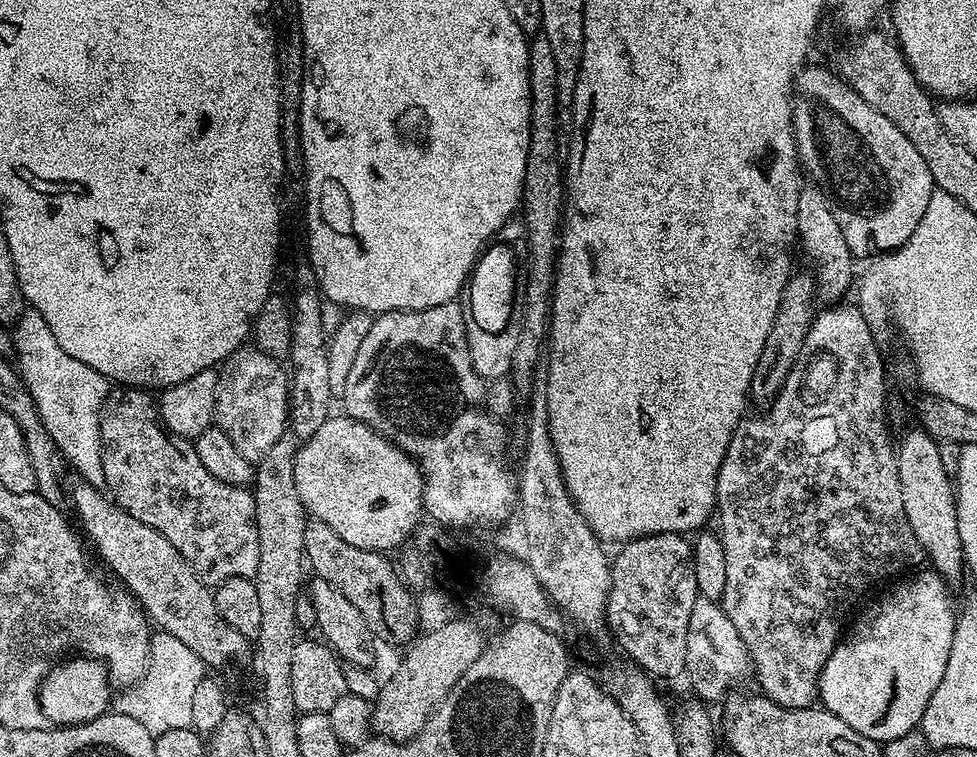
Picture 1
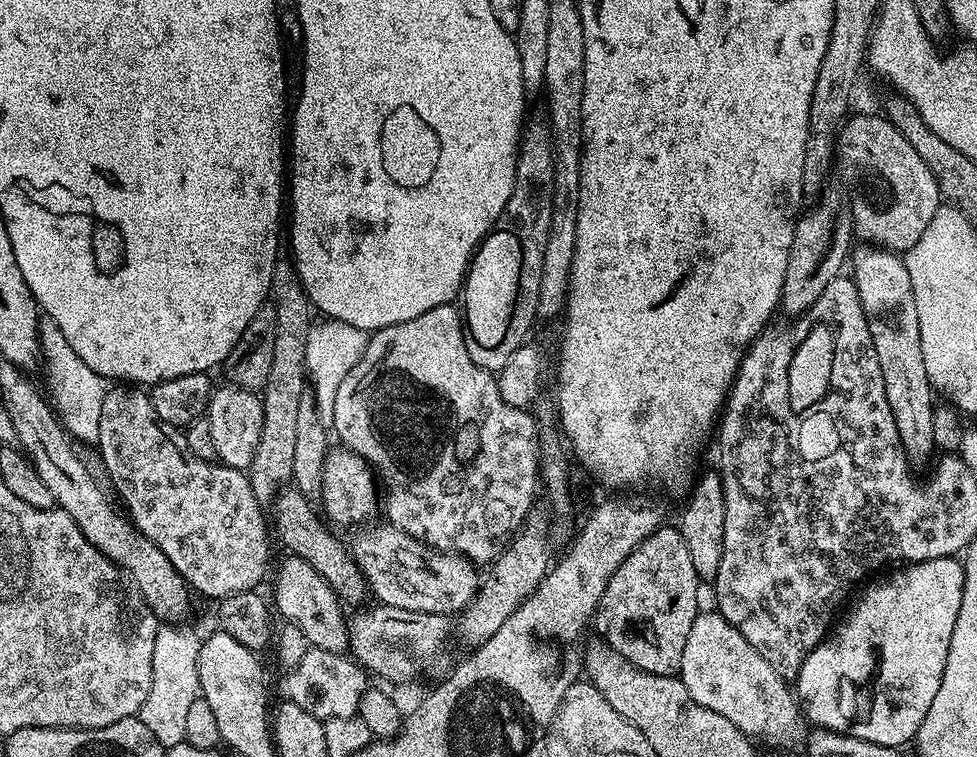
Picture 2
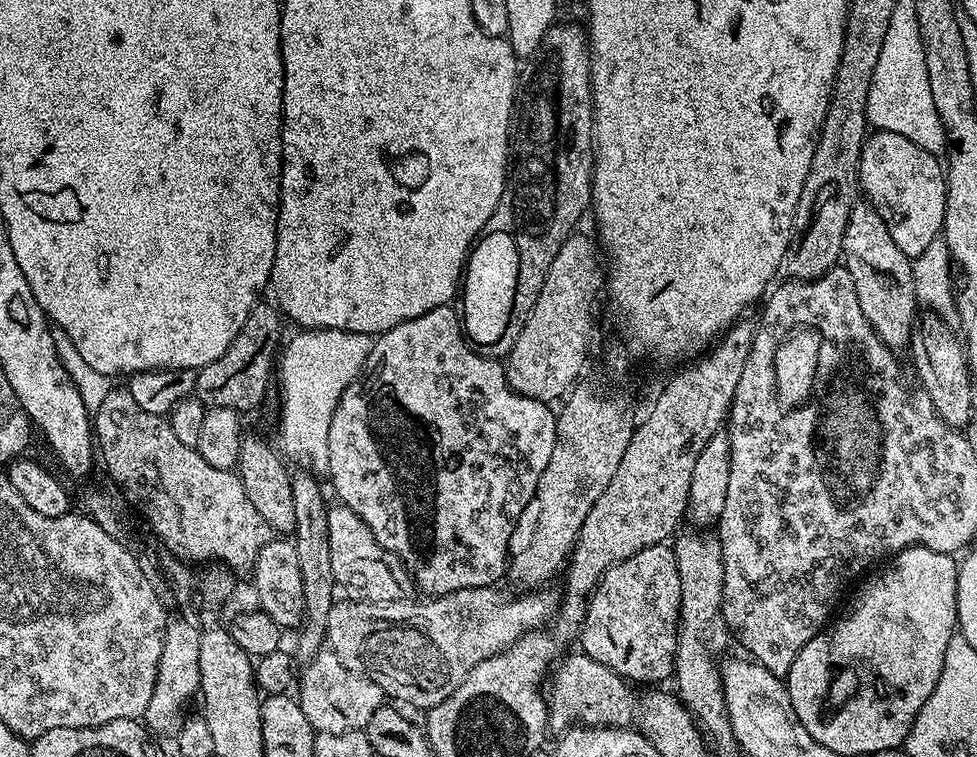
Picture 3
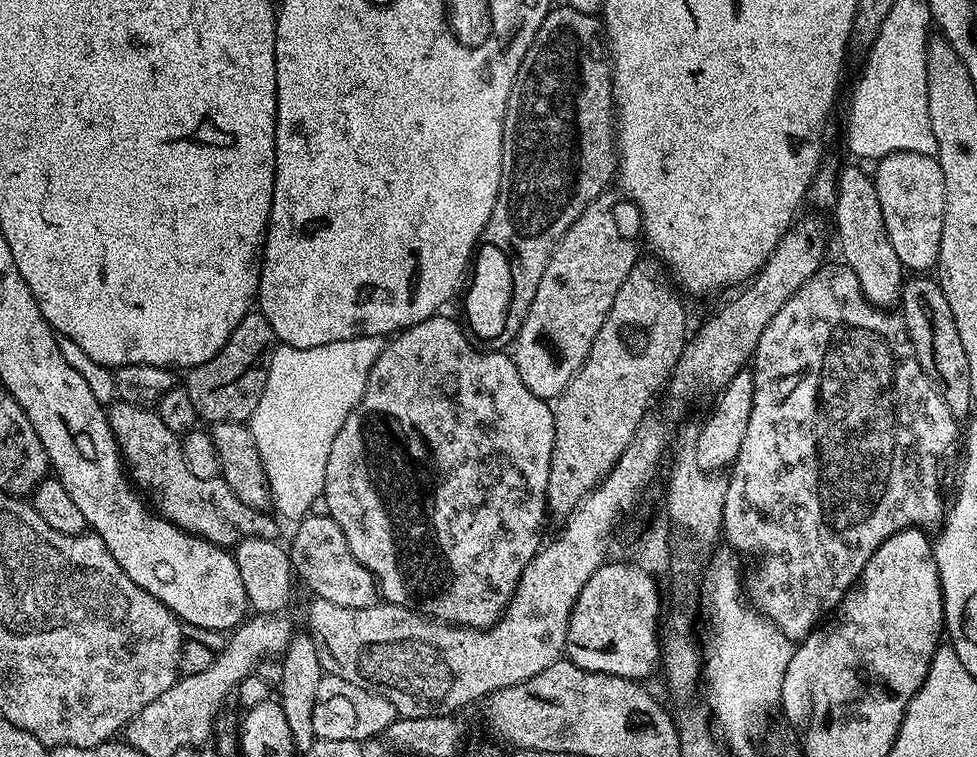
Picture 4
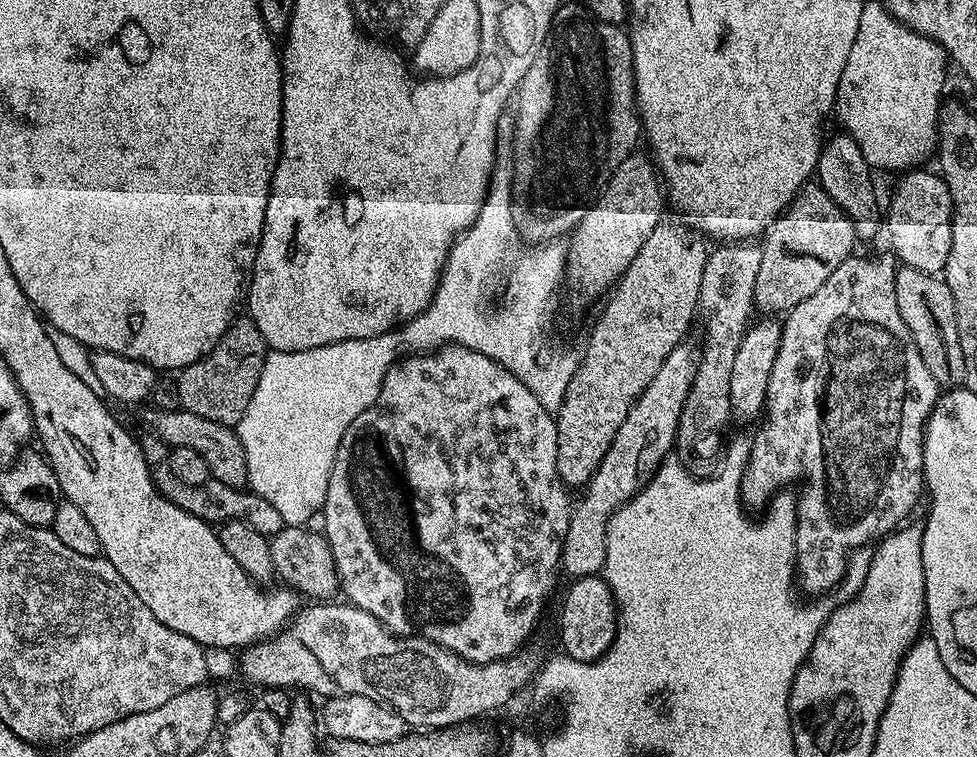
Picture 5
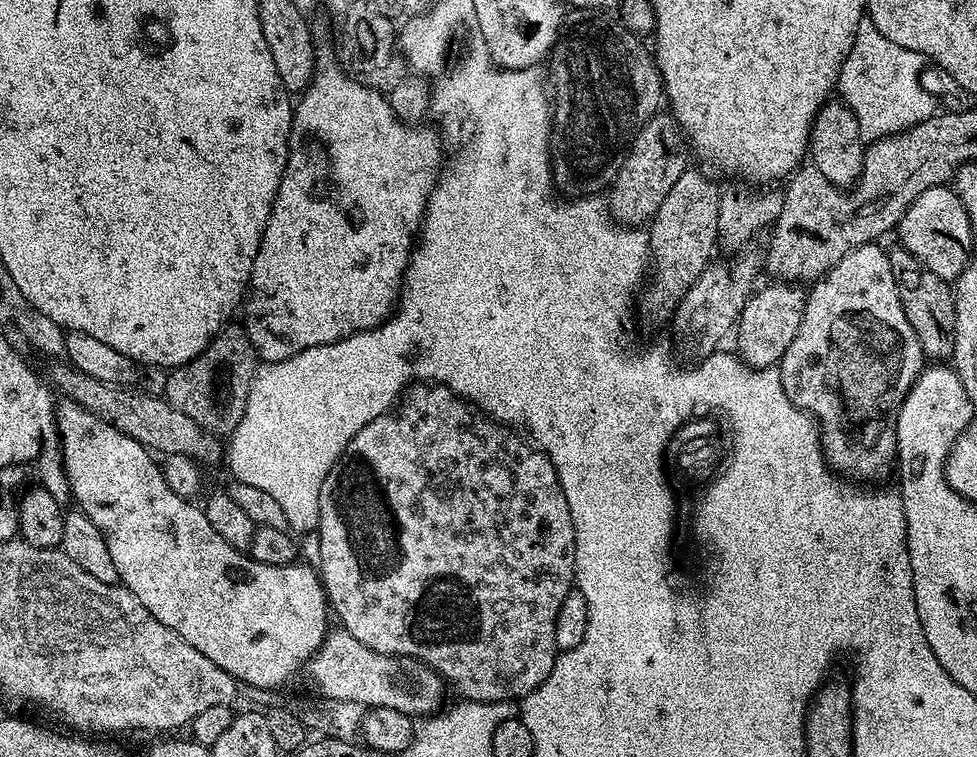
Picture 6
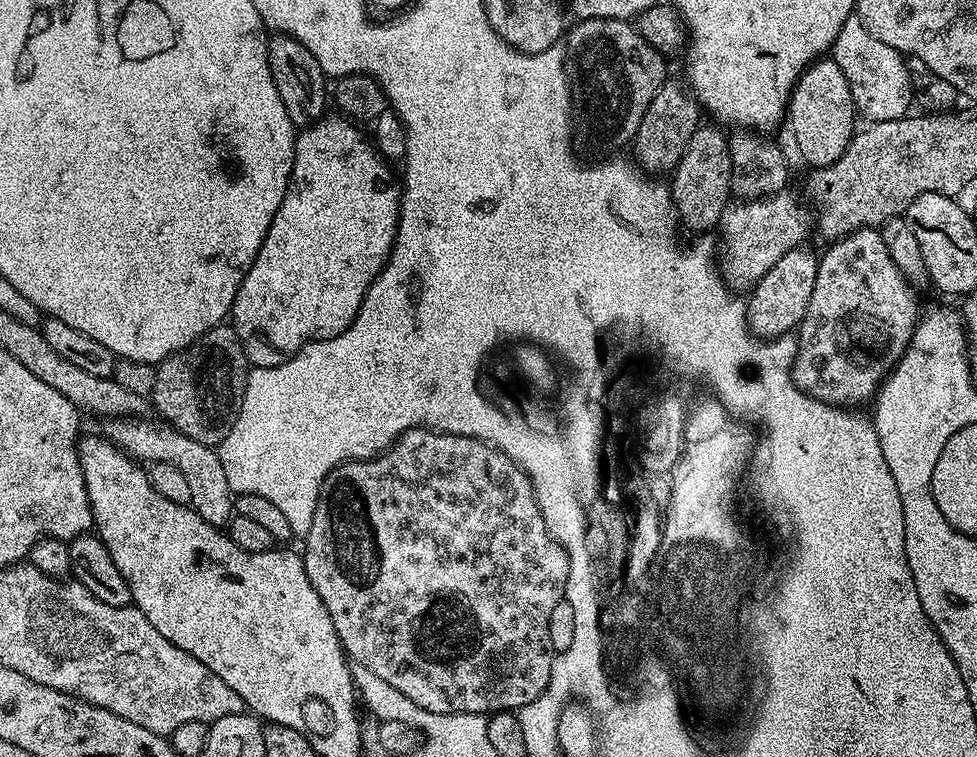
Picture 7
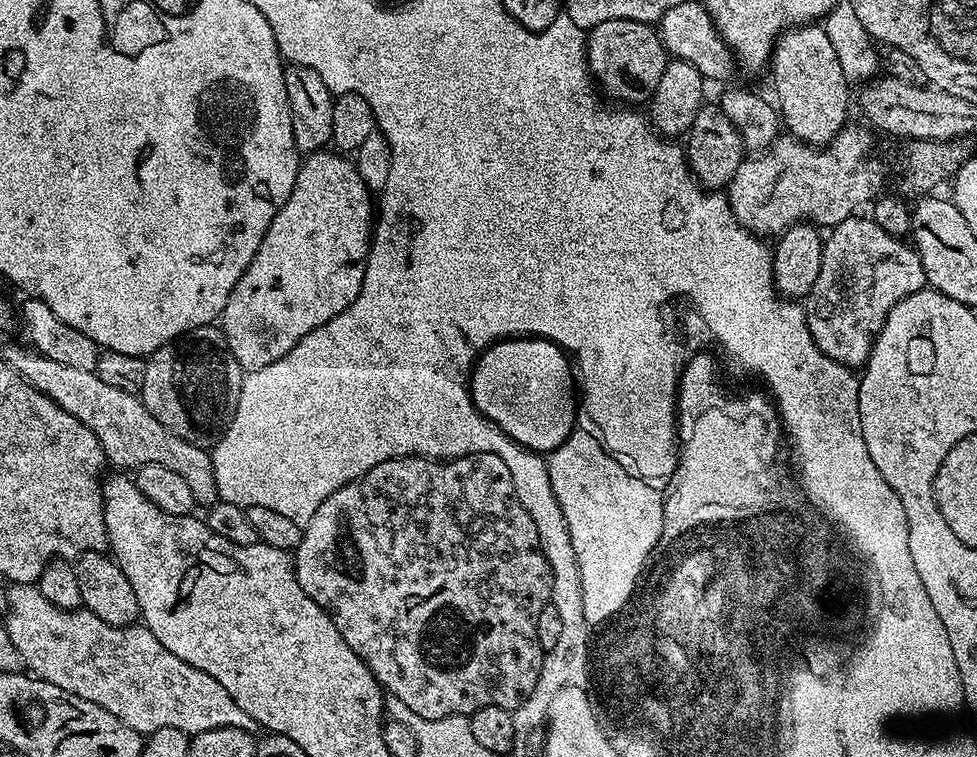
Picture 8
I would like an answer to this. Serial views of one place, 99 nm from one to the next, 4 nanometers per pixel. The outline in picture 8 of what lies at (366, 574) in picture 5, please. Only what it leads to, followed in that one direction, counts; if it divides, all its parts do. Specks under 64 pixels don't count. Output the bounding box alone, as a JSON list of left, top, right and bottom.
[294,454,552,719]

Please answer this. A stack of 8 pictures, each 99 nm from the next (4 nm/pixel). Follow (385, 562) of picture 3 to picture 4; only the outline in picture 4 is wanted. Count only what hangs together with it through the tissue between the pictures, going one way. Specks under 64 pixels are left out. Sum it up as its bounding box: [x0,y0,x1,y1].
[290,514,378,608]

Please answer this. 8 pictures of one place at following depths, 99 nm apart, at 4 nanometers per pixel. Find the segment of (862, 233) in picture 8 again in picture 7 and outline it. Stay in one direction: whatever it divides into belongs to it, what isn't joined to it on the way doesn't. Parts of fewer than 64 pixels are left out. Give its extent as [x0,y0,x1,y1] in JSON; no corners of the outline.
[792,228,918,406]

